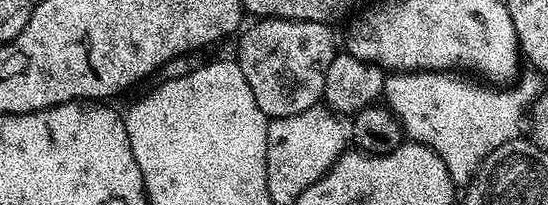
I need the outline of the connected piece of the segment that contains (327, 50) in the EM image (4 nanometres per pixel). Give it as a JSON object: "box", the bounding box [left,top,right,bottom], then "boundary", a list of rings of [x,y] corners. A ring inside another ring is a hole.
{"box":[237,18,337,120],"boundary":[[[260,18],[247,32],[238,36],[239,55],[237,62],[241,67],[245,80],[253,91],[253,98],[261,112],[268,120],[289,117],[297,113],[305,113],[305,109],[316,106],[323,99],[325,89],[325,73],[329,73],[329,65],[337,54],[335,35],[330,26],[317,21],[297,21],[296,19]]]}

